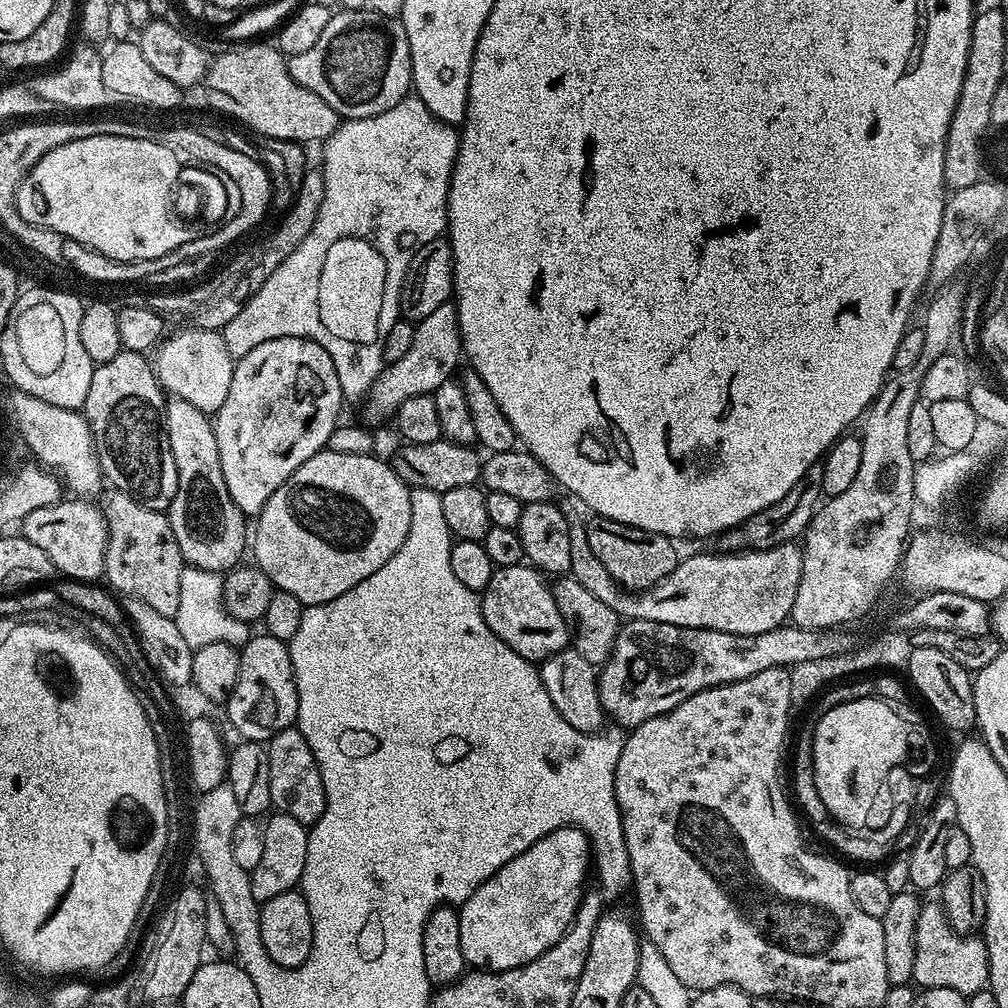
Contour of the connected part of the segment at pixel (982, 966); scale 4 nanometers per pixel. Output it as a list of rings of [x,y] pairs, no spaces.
[[[921,903],[914,930],[912,979],[921,989],[945,988],[965,994],[981,991],[988,983],[988,951],[983,939],[976,934],[961,934],[954,931],[939,903]]]

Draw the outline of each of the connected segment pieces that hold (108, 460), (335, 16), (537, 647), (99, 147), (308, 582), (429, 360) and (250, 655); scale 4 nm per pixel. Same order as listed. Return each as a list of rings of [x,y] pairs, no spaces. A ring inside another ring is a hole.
[[[120,351],[110,362],[95,365],[90,378],[90,394],[82,415],[92,427],[96,440],[96,451],[100,457],[100,471],[103,479],[112,483],[113,489],[130,494],[139,504],[153,508],[156,512],[167,513],[178,490],[178,466],[174,466],[174,454],[170,450],[170,438],[164,429],[161,405],[165,403],[166,392],[156,379],[156,369],[143,352]]]
[[[367,7],[333,11],[318,42],[314,42],[314,46],[302,54],[287,57],[287,62],[294,82],[306,86],[306,90],[314,90],[314,94],[318,94],[318,98],[322,98],[322,102],[326,102],[326,106],[330,106],[344,120],[382,114],[402,102],[412,88],[410,42],[403,24],[395,16],[383,16]]]
[[[527,562],[496,568],[480,596],[486,626],[510,650],[522,654],[529,662],[545,660],[570,644],[568,624],[562,618],[562,610],[558,610],[558,602],[554,602],[552,584],[544,580],[547,580],[545,573]]]
[[[91,136],[66,142],[50,150],[25,175],[16,195],[16,205],[22,218],[34,226],[54,230],[64,240],[77,240],[87,248],[106,254],[111,260],[149,260],[162,258],[170,250],[178,250],[188,242],[188,236],[164,216],[164,200],[168,200],[168,184],[176,176],[176,164],[181,160],[159,139],[139,140],[133,136]]]
[[[325,450],[314,454],[314,458],[302,462],[302,466],[298,466],[298,470],[294,470],[294,474],[290,474],[290,478],[286,478],[286,482],[282,482],[282,486],[278,486],[278,490],[274,490],[274,494],[270,494],[266,506],[262,506],[260,515],[255,517],[256,537],[253,540],[251,537],[250,552],[251,555],[252,552],[256,555],[254,563],[256,567],[264,571],[266,578],[270,578],[273,589],[292,594],[303,606],[334,602],[334,598],[342,598],[342,594],[346,594],[346,590],[354,590],[354,586],[358,586],[358,582],[366,582],[366,578],[370,578],[370,574],[382,570],[382,566],[386,566],[386,562],[390,562],[390,558],[394,558],[398,546],[402,546],[402,542],[406,542],[406,534],[410,530],[412,493],[409,485],[404,483],[404,479],[396,472],[391,463],[384,461],[383,464],[382,461],[376,459],[375,455],[338,454]]]
[[[449,302],[438,306],[438,310],[426,314],[416,324],[414,342],[410,350],[398,358],[398,362],[387,365],[380,377],[369,390],[364,412],[372,420],[384,420],[395,415],[398,406],[406,402],[406,398],[431,396],[442,386],[442,382],[453,379],[457,375],[456,367],[462,364],[462,345],[460,342],[460,327],[455,303]],[[368,404],[368,405],[367,405]]]
[[[267,634],[256,636],[240,648],[240,673],[226,701],[228,720],[244,740],[267,742],[282,730],[293,727],[298,710],[298,690],[292,673],[288,645]]]

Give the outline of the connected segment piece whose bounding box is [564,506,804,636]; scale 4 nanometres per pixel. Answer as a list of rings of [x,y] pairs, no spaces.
[[[564,508],[564,517],[570,526],[570,575],[625,621],[649,620],[749,636],[781,627],[791,617],[804,557],[799,543],[743,552],[700,552],[685,560],[683,557],[662,582],[642,592],[634,592],[620,587],[614,578],[610,578],[606,566],[598,562],[598,554],[590,550],[590,542],[584,537],[585,517],[580,517],[581,509],[576,508]]]

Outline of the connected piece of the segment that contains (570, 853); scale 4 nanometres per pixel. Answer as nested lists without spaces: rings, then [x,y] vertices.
[[[559,828],[546,834],[546,838],[538,838],[530,850],[518,854],[518,858],[506,862],[502,870],[481,882],[478,890],[474,890],[474,894],[470,894],[470,898],[466,898],[466,902],[458,908],[462,934],[460,949],[465,965],[486,972],[514,970],[534,962],[534,958],[558,943],[571,928],[586,891],[584,883],[588,880],[588,852],[590,838],[582,829]]]

